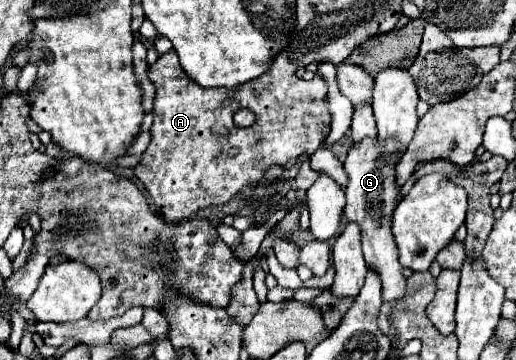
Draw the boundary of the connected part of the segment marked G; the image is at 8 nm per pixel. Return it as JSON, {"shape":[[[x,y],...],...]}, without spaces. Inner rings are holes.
{"shape":[[[365,137],[363,141],[355,143],[347,151],[345,159],[345,171],[349,175],[349,185],[347,185],[347,207],[345,215],[349,221],[355,221],[361,227],[363,235],[363,253],[367,267],[371,267],[383,285],[383,301],[385,303],[395,303],[405,297],[405,275],[403,267],[399,263],[399,251],[391,233],[391,221],[393,221],[393,211],[399,203],[399,187],[395,183],[395,165],[397,157],[403,155],[405,149],[397,139],[387,139],[381,143],[377,137]]]}

